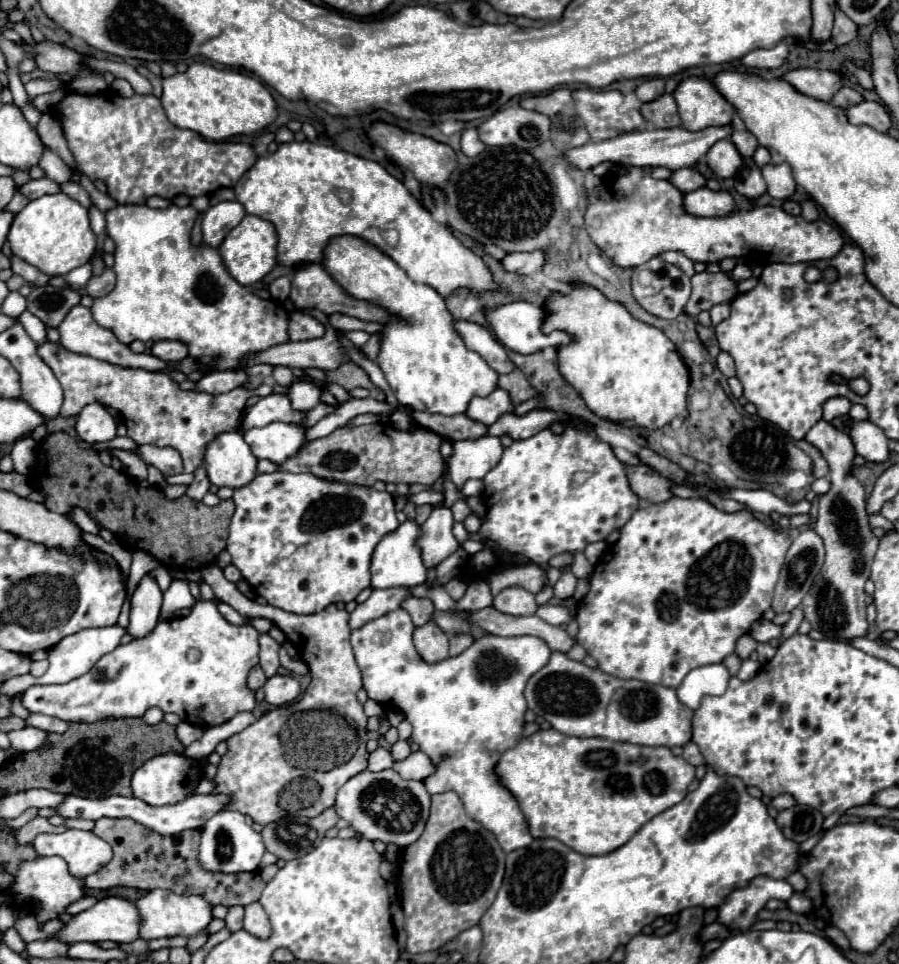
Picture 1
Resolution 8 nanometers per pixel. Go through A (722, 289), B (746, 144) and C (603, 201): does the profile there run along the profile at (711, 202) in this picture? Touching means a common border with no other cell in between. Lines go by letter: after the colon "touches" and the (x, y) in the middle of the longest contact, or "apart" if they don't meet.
A: apart
B: apart
C: touches (702, 216)

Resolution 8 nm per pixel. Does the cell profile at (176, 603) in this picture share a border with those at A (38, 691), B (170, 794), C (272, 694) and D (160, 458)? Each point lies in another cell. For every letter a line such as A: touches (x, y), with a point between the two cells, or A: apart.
A: touches (167, 618)
B: apart
C: apart
D: apart

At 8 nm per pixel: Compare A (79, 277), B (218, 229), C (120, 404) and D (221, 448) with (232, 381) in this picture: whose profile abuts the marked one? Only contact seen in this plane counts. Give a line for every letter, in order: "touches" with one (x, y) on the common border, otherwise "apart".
A: apart
B: apart
C: touches (218, 393)
D: apart

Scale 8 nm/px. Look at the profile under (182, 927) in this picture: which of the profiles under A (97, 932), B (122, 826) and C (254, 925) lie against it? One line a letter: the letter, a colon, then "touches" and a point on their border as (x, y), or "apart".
A: touches (139, 917)
B: touches (182, 894)
C: apart

